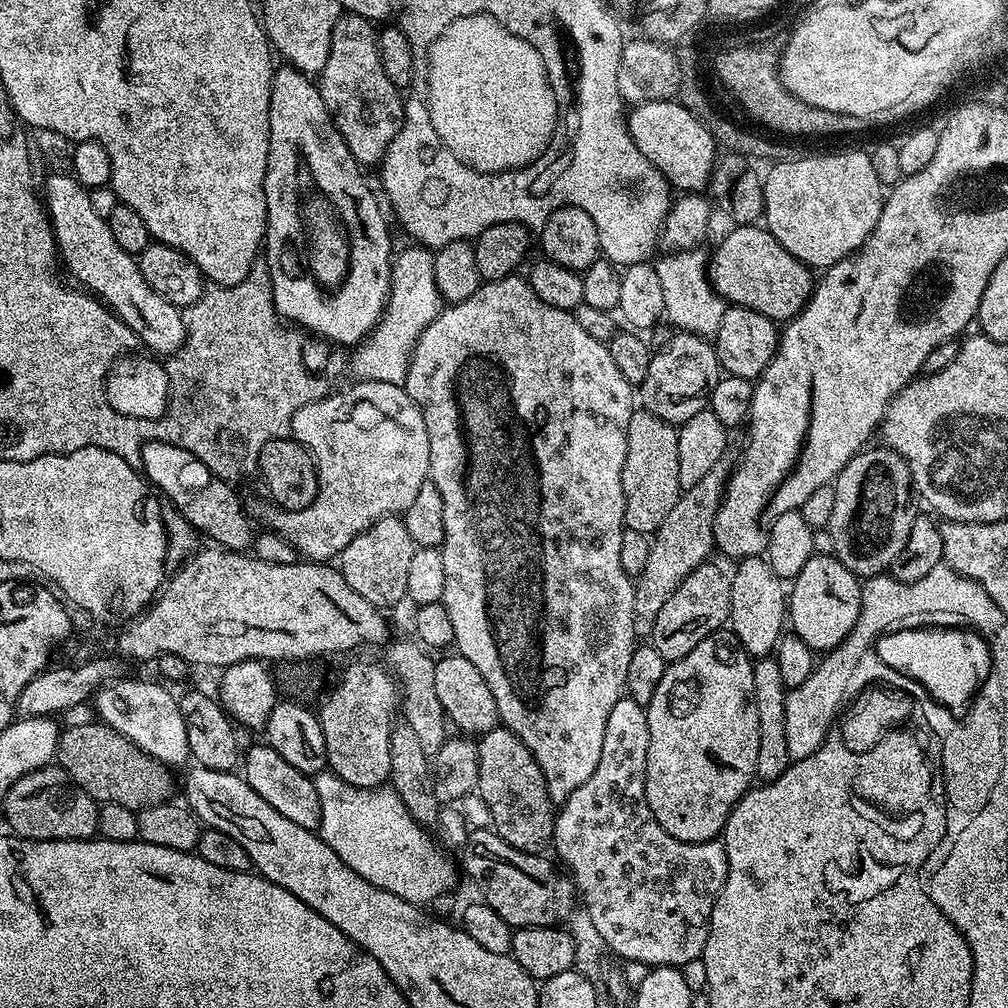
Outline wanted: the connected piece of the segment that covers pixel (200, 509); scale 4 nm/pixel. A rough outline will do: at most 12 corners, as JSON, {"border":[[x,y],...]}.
{"border":[[145,440],[142,472],[197,533],[251,549],[233,485],[177,444]]}

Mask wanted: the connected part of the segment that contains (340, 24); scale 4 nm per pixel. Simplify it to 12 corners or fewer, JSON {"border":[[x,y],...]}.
{"border":[[345,11],[318,87],[362,166],[404,120],[373,21]]}

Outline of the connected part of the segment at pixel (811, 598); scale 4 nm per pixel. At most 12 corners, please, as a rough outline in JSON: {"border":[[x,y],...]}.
{"border":[[814,554],[790,584],[791,631],[827,654],[854,630],[861,581]]}

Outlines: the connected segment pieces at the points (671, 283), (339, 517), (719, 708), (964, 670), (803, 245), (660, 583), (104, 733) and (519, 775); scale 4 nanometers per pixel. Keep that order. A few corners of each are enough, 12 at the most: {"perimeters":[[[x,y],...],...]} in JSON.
{"perimeters":[[[700,250],[655,267],[673,329],[715,337],[726,302]],[[361,380],[294,414],[318,494],[271,531],[328,562],[430,478],[419,406]],[[753,657],[671,661],[646,705],[646,802],[682,842],[756,780]],[[903,628],[877,640],[886,667],[962,706],[987,668],[963,628]],[[865,152],[781,159],[763,223],[827,270],[866,242],[886,195]],[[737,459],[683,489],[634,580],[634,630],[714,552],[712,522]],[[72,724],[55,763],[100,804],[167,804],[178,780],[109,724]],[[510,729],[479,737],[478,795],[520,852],[552,843],[554,805]]]}

